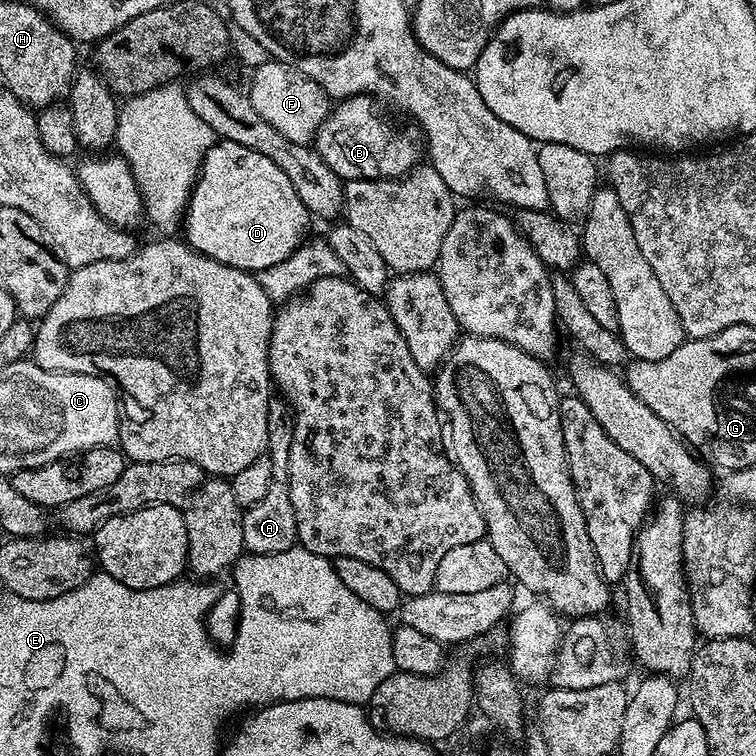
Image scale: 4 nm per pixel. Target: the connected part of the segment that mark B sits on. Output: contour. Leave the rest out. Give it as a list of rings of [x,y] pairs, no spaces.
[[[347,96],[345,100],[339,101],[329,111],[328,116],[322,122],[322,126],[316,132],[314,147],[317,154],[338,174],[341,180],[399,180],[401,176],[408,175],[413,168],[417,167],[419,156],[422,156],[422,136],[415,127],[399,128],[391,124],[383,116],[381,105],[373,100],[371,96]]]

